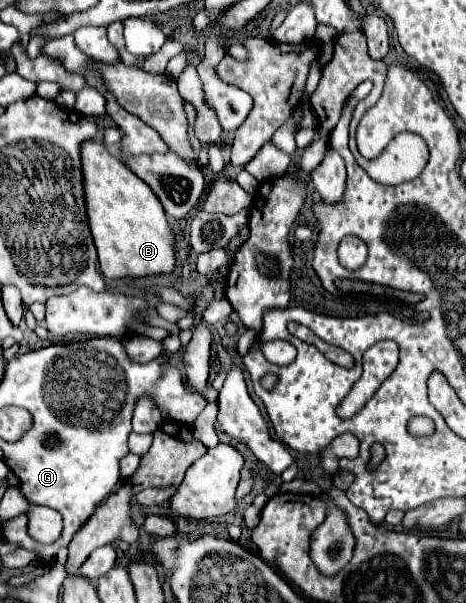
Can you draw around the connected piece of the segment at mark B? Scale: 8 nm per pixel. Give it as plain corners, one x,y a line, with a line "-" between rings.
100,141
84,145
82,159
90,231
104,277
124,279
170,275
176,267
174,233
168,225
164,207
152,189
128,171
120,159
114,159

